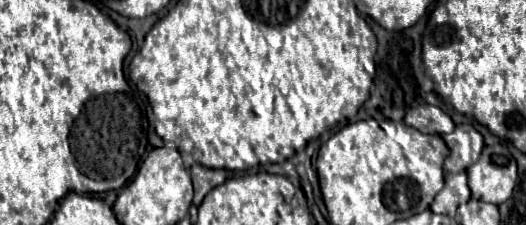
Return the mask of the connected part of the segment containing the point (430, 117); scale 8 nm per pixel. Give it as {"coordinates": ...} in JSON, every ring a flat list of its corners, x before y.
{"coordinates":[[418,105,414,109,410,109,404,117,404,123,418,129,420,133,438,133,438,135,444,135,444,133,452,133,454,131,454,123,452,119,438,107,434,105]]}

